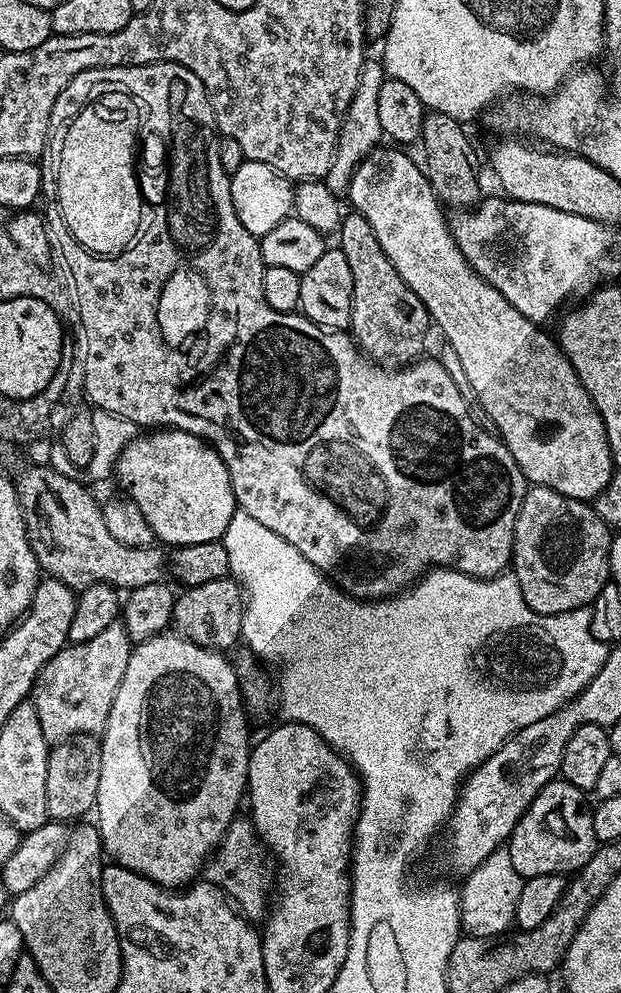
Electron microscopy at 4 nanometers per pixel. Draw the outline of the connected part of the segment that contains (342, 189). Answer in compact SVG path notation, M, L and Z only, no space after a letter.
M367 57L362 66L358 78L358 87L351 99L350 106L344 115L343 126L339 130L338 146L335 150L335 162L331 164L331 169L325 176L325 184L334 195L343 197L347 195L350 178L353 177L354 170L360 165L383 139L381 123L378 113L378 95L382 82L388 78L384 71L381 59Z

